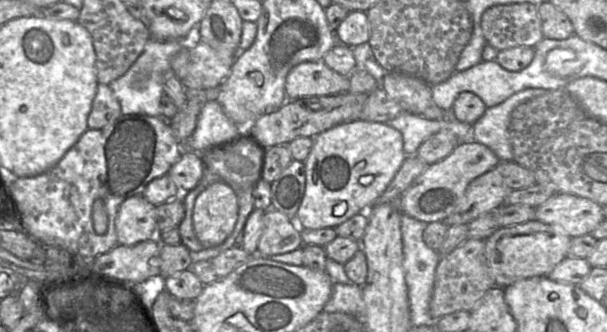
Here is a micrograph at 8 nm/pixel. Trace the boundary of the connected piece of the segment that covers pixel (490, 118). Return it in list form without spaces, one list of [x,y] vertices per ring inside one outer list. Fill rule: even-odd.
[[[528,88],[513,94],[499,105],[486,109],[482,117],[473,124],[471,138],[490,148],[500,161],[513,161],[514,154],[509,133],[509,123],[512,111],[521,103],[546,93],[542,88]]]

